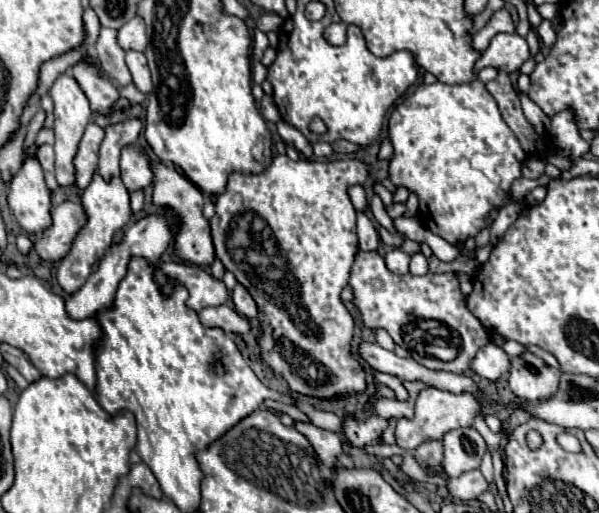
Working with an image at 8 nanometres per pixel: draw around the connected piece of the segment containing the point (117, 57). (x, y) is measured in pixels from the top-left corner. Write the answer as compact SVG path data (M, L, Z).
M101 27L99 39L95 43L95 53L107 77L115 83L117 89L123 89L125 85L131 83L131 75L125 65L125 51L117 45L115 37L117 37L115 29Z

